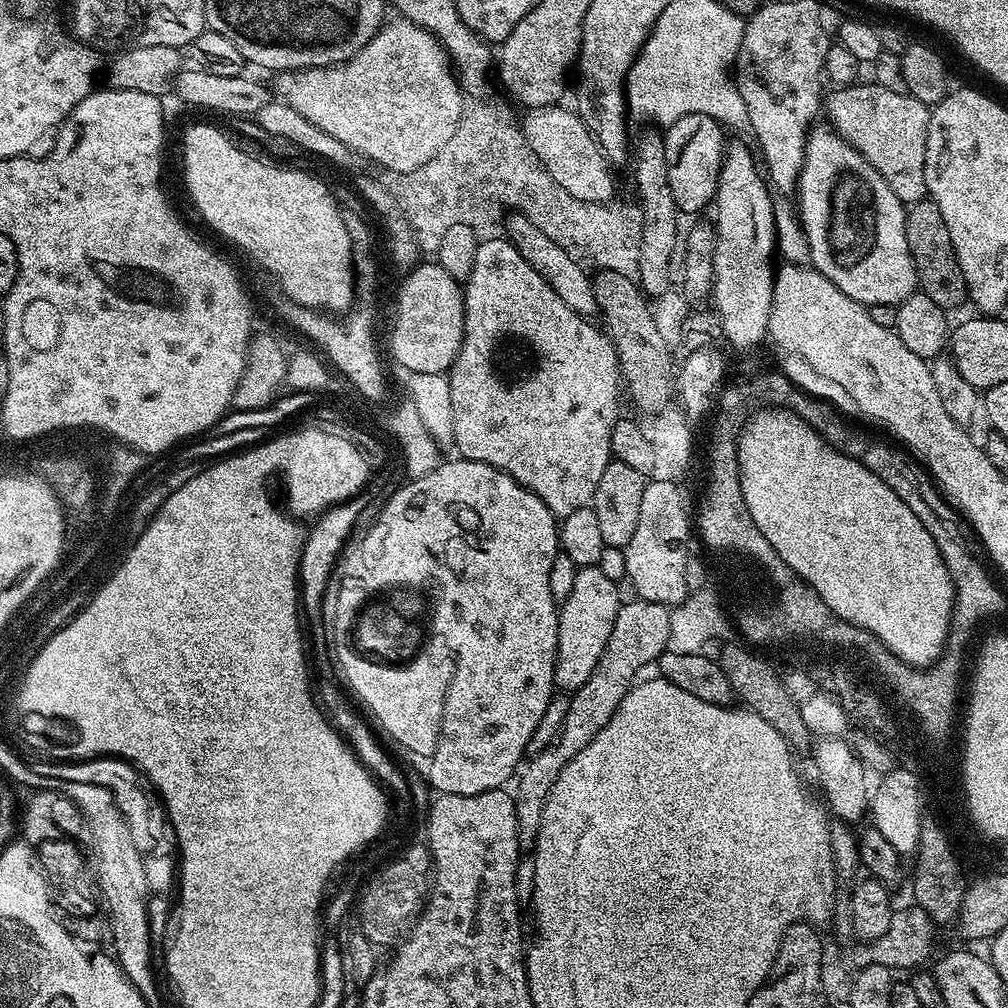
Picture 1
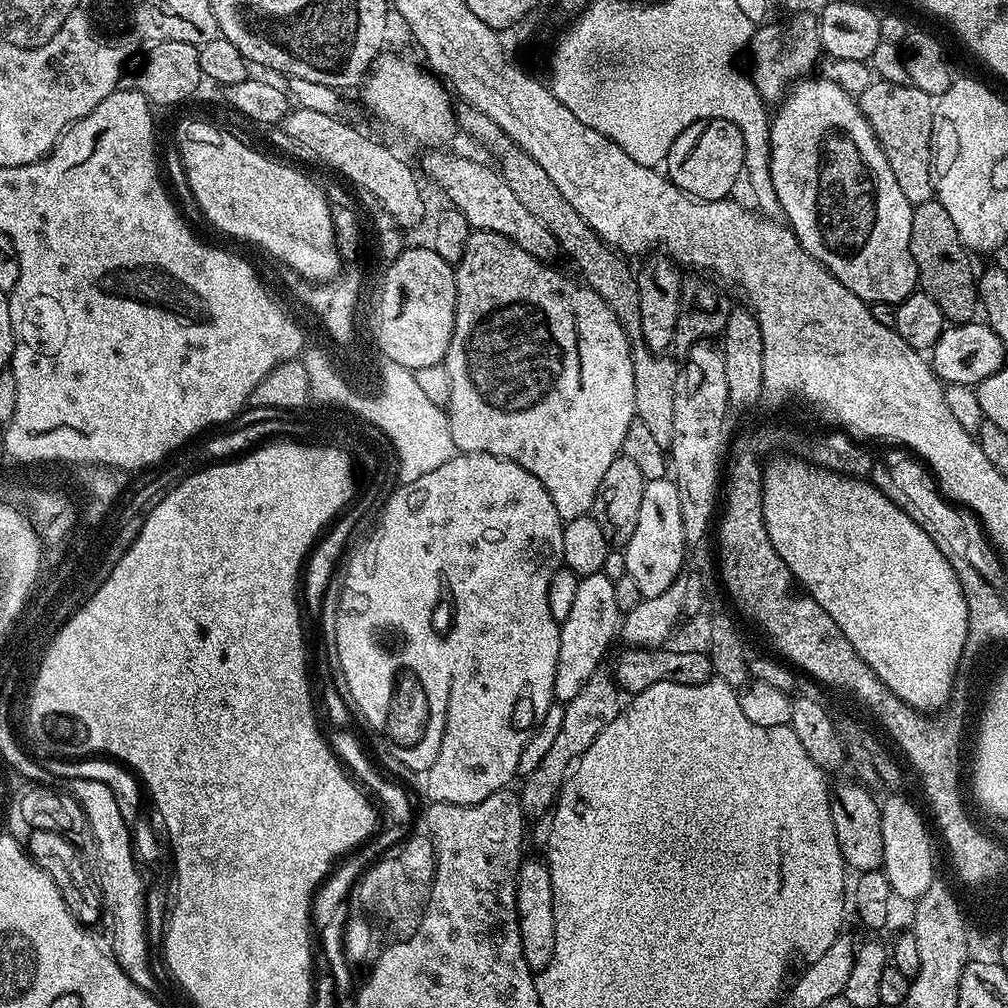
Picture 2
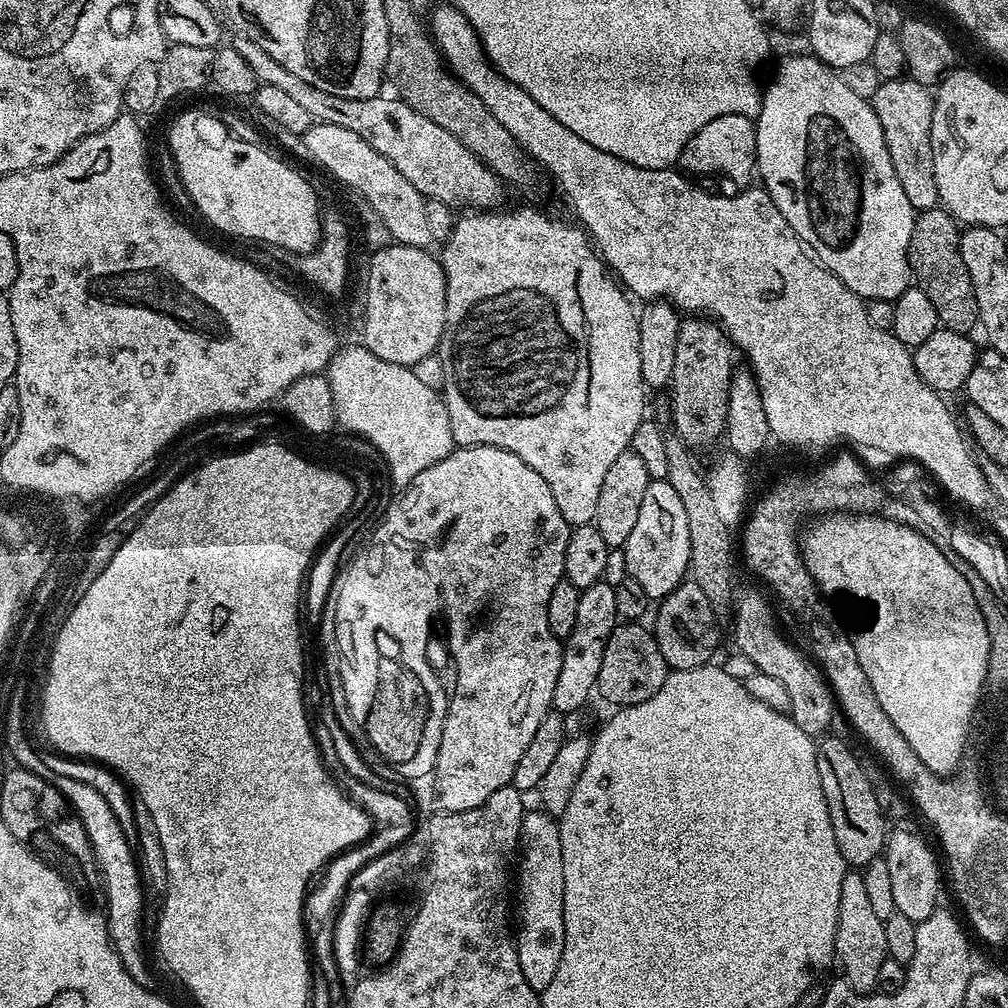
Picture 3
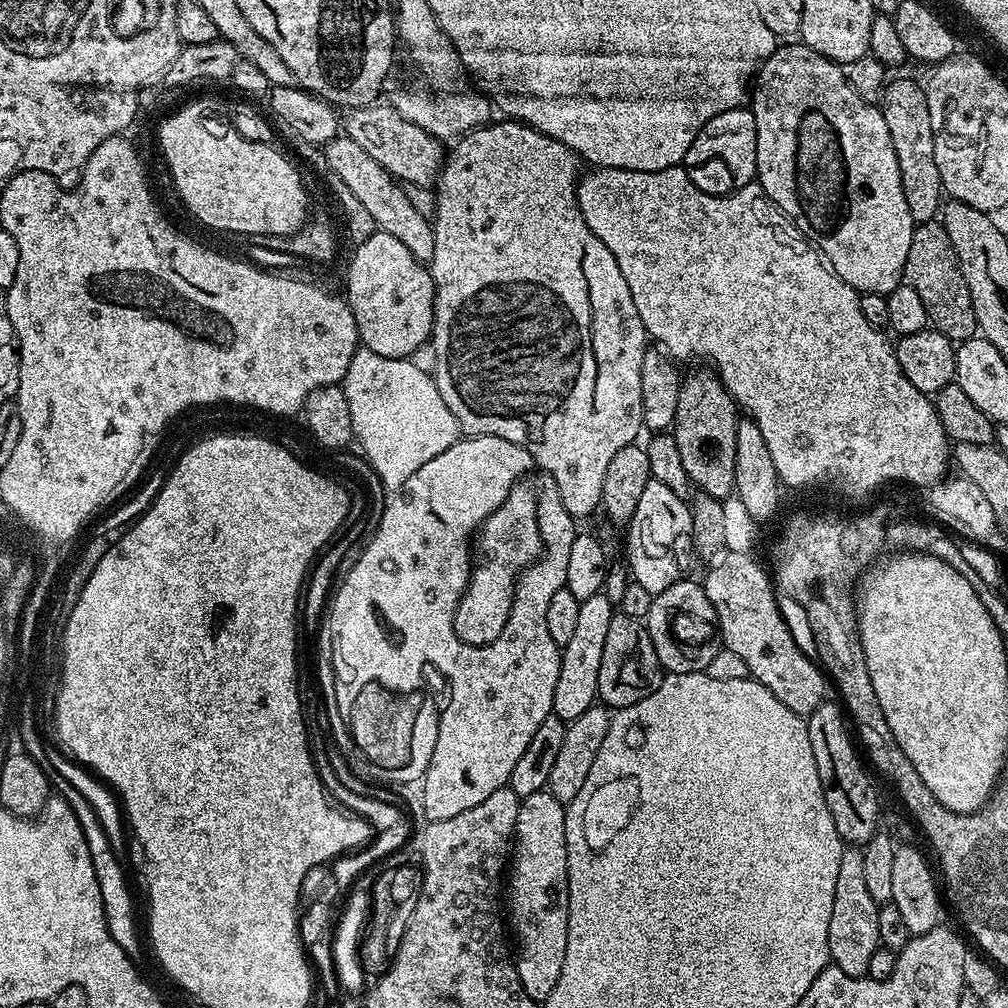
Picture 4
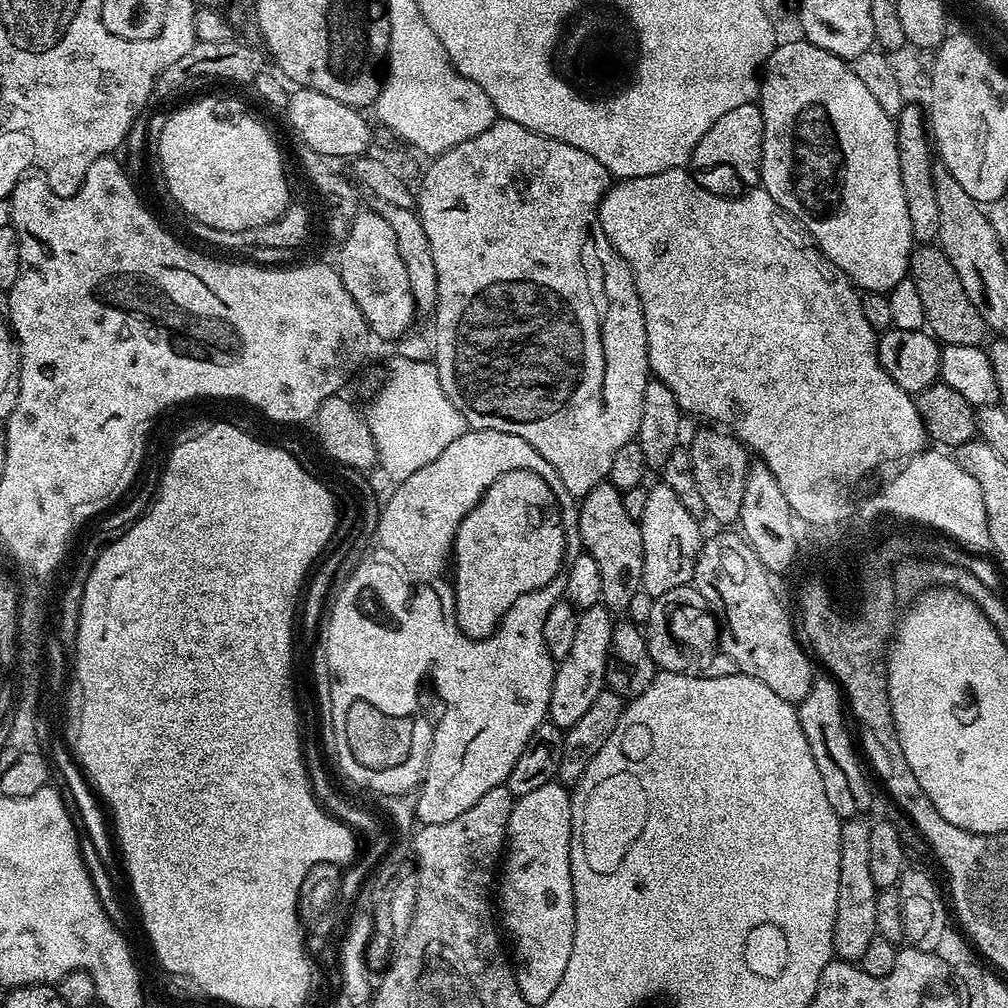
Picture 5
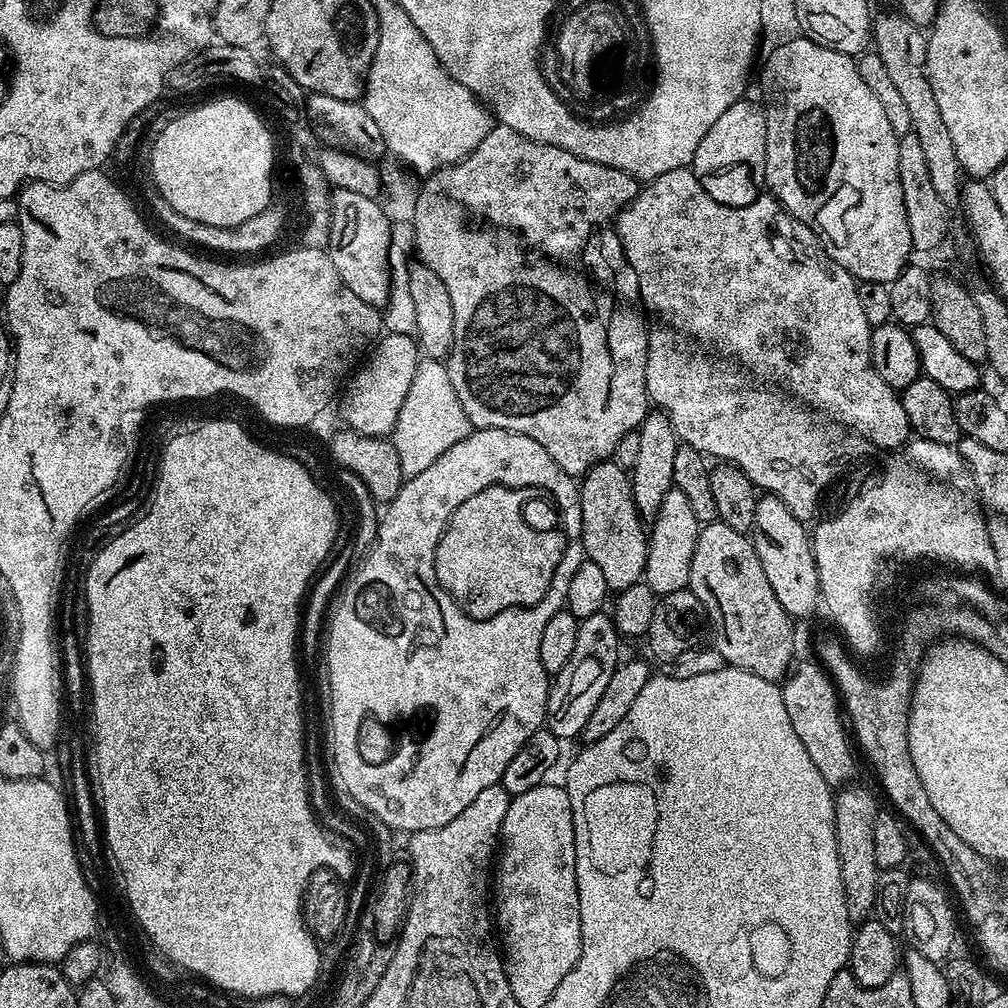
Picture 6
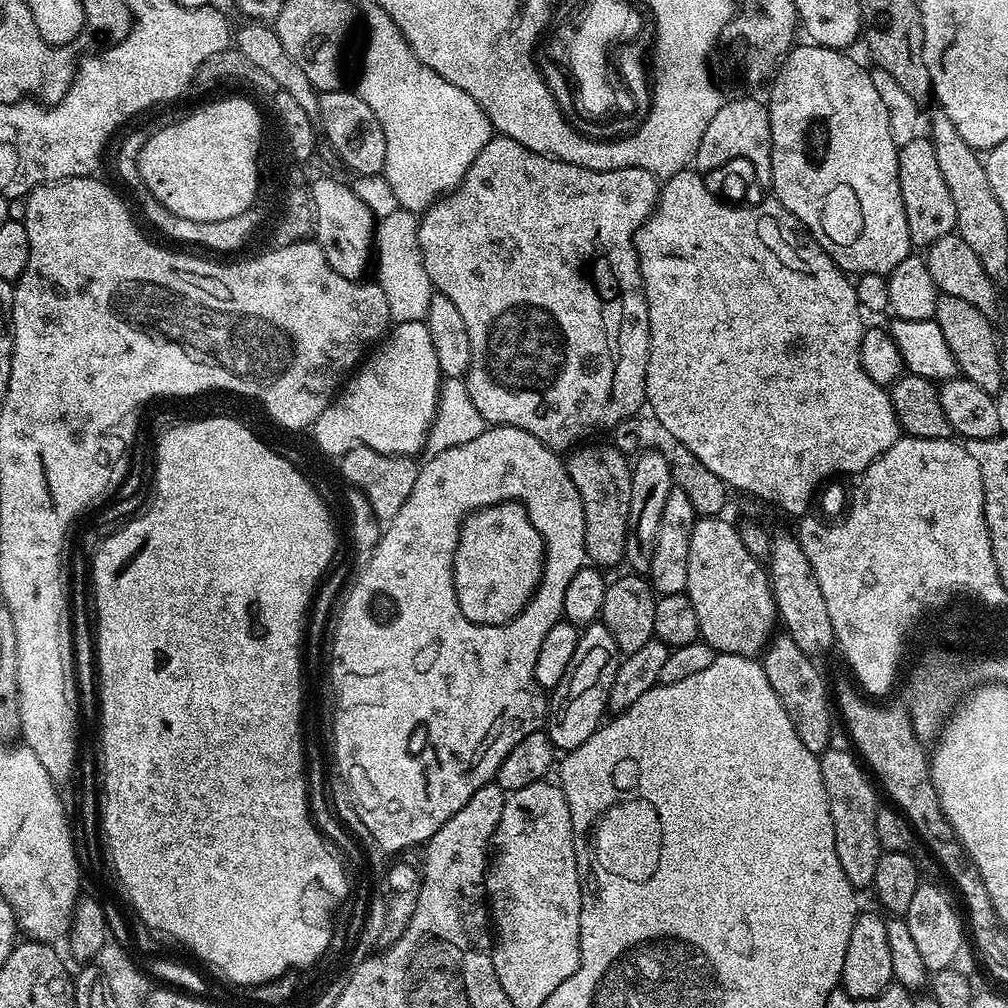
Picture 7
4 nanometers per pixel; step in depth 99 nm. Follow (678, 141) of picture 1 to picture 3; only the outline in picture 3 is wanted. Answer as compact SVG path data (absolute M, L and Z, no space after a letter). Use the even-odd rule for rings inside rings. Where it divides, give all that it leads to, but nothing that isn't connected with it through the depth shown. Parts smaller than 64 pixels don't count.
M726 114L722 118L714 118L714 122L706 122L706 126L686 142L678 164L692 178L725 176L740 186L747 185L751 181L748 179L756 172L756 125L753 117Z

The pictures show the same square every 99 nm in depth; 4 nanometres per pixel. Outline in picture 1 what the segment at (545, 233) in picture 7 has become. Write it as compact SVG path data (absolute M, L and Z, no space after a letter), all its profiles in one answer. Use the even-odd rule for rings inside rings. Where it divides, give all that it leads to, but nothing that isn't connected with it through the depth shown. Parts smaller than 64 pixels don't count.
M484 238L480 240L478 250L474 254L474 270L470 270L468 279L463 285L464 294L464 337L462 346L456 355L450 371L447 373L450 382L450 403L454 406L454 448L463 459L474 462L486 462L498 470L502 470L514 482L518 482L526 490L530 490L546 506L552 515L563 518L574 514L574 510L587 508L594 498L594 490L598 490L598 481L602 478L606 466L612 463L614 457L610 446L610 432L614 430L614 422L621 415L620 396L622 400L622 377L620 374L620 363L616 357L616 351L612 345L612 339L603 327L592 325L593 321L587 316L579 316L522 258L522 254L515 248L508 238Z

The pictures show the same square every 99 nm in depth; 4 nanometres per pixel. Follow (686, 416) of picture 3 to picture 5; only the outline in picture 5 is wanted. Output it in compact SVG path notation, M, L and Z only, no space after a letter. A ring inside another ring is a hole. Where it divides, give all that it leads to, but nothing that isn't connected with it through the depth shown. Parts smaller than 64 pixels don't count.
M718 428L713 429L700 431L689 442L688 449L694 478L706 503L708 516L722 523L722 526L730 526L739 521L743 493L746 491L746 474L752 462L748 449L735 436Z

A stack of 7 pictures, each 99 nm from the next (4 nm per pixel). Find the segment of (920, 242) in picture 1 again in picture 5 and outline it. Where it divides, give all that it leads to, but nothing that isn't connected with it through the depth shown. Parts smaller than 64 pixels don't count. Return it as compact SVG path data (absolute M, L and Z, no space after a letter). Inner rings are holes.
M935 243L925 244L913 251L910 279L914 282L914 286L918 286L918 294L922 294L927 331L935 336L941 345L974 346L985 343L986 325L982 314L978 314L970 298L966 298L966 290L962 290L962 282L958 274L954 274L950 258L946 258L946 254Z

